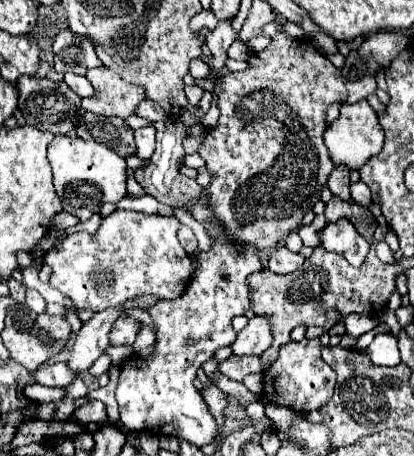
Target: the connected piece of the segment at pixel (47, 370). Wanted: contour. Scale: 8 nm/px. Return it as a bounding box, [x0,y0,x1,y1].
[34,363,78,387]

